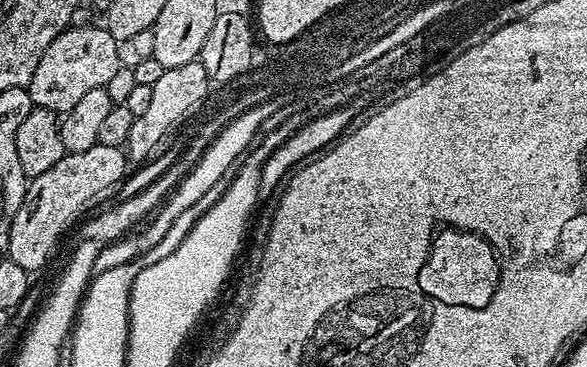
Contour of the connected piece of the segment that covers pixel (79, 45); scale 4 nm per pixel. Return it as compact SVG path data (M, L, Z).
M77 22L64 28L59 38L55 38L55 42L47 46L43 58L39 58L35 75L31 77L28 90L34 108L64 114L71 110L71 106L76 106L89 91L104 88L107 82L111 82L115 70L122 67L117 41L111 38L109 31L100 23Z

